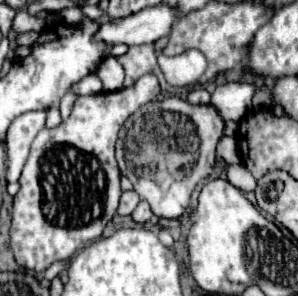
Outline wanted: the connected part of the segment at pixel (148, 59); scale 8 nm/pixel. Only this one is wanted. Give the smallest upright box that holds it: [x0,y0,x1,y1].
[118,44,180,94]

